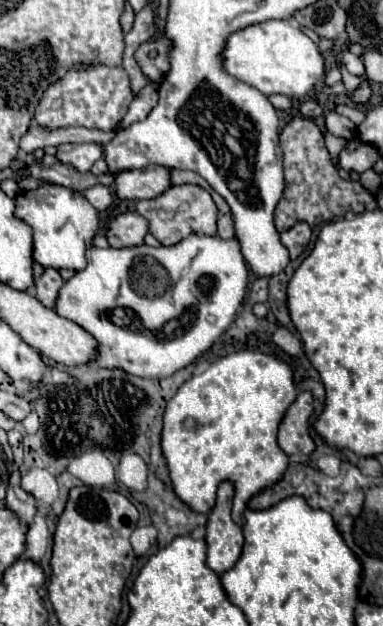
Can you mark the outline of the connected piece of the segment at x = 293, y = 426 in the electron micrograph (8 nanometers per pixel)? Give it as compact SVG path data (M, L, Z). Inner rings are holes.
M300 392L296 402L288 408L280 432L278 432L278 444L280 448L290 456L290 454L304 454L310 456L316 448L308 422L310 416L314 414L314 398L310 392Z

